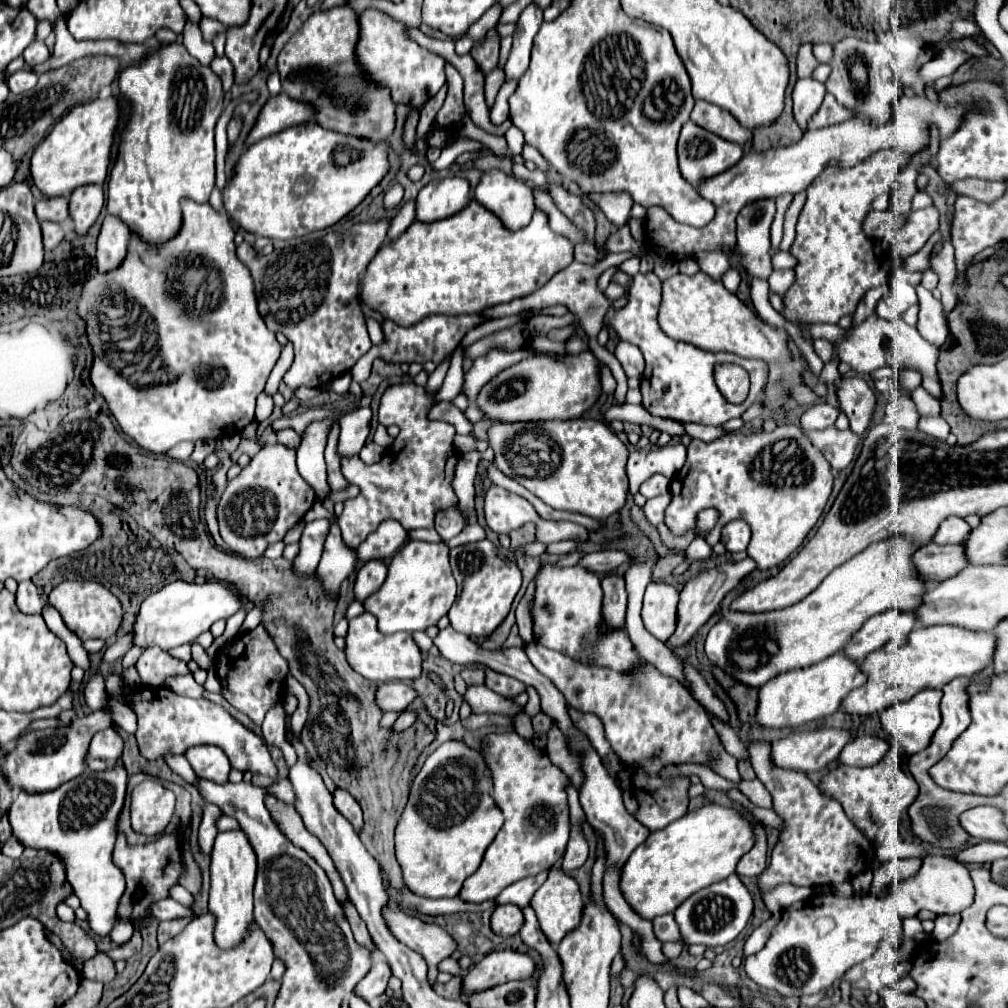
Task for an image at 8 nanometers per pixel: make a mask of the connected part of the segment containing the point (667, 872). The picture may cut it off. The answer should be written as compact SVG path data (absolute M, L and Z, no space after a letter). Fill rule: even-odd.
M715 804L697 808L669 826L655 830L637 846L621 868L619 890L635 914L645 920L671 914L691 894L725 880L739 858L753 846L751 824L739 812Z

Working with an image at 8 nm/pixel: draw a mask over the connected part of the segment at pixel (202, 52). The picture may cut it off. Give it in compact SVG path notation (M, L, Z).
M189 22L185 24L185 40L183 40L183 44L185 44L187 52L205 66L209 66L209 62L215 56L213 46L201 38L201 32L199 32L197 24L189 24Z

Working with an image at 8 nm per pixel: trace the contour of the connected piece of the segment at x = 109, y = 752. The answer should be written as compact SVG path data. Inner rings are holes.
M111 728L101 730L93 736L89 744L89 756L91 758L101 758L101 760L117 760L123 752L123 740L117 732Z

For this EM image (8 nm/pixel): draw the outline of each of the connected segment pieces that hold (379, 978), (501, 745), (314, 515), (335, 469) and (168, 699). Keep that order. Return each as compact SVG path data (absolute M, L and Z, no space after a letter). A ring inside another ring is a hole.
M375 960L373 968L369 970L369 974L357 982L357 986L353 988L353 994L361 996L367 1004L377 1004L379 996L385 992L387 988L387 980L391 976L391 968L385 960Z
M503 732L487 734L481 740L481 754L491 772L491 796L503 812L505 822L485 852L481 870L463 882L459 898L469 904L493 900L505 886L549 870L563 856L569 840L569 776L549 760L545 750L517 732Z
M316 501L311 509L305 514L305 522L310 522L319 518L327 518L330 522L335 522L335 514L329 513L320 501Z
M333 422L327 434L327 482L331 490L343 490L349 486L345 476L341 474L341 466L337 458L337 436L339 436L339 426L337 422Z
M107 674L105 678L105 692L107 696L121 696L123 702L127 702L133 712L137 714L137 746L143 758L147 760L159 760L165 758L167 754L179 754L185 756L185 752L193 746L219 746L229 762L231 768L237 770L251 770L251 772L261 772L265 776L277 776L277 768L271 762L269 750L263 744L263 740L247 730L239 720L235 720L223 706L199 698L187 698L187 696L179 696L175 694L171 688L163 688L163 696L159 690L159 696L155 696L147 686L137 686L137 688L129 688L123 680L121 674Z

